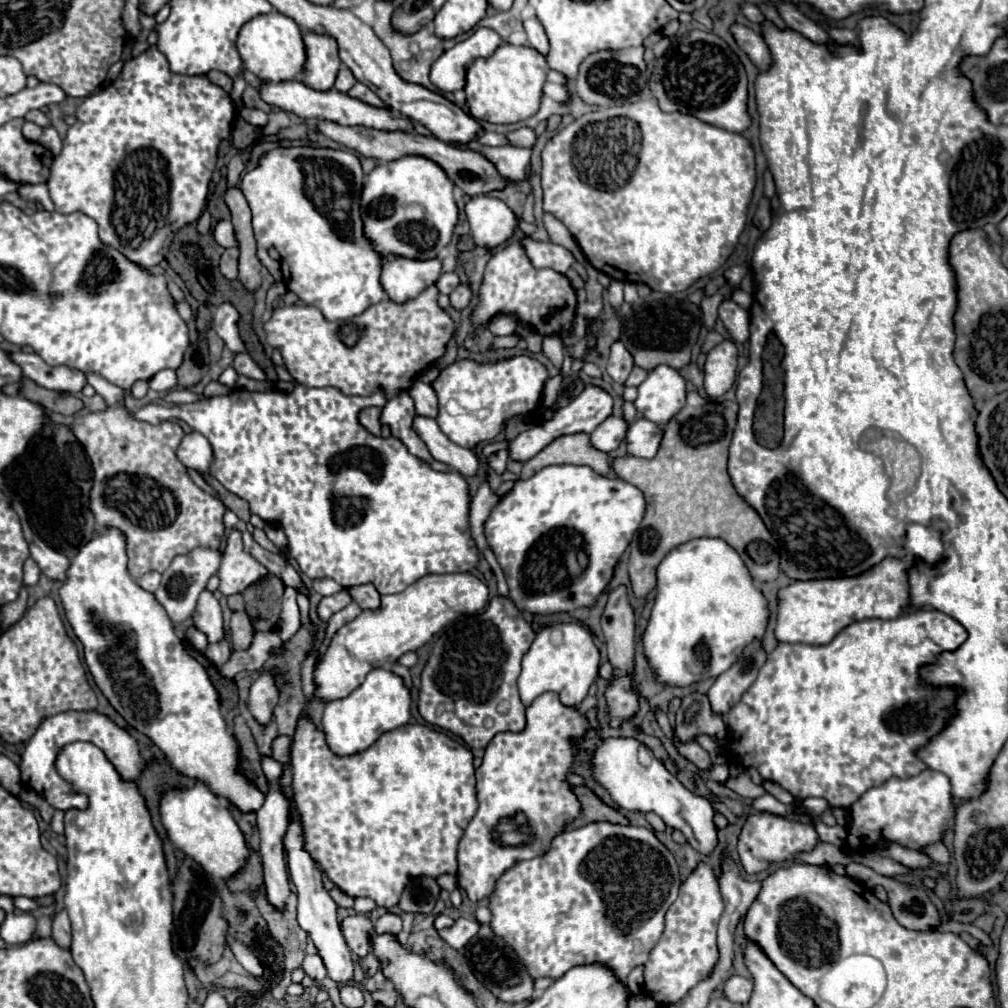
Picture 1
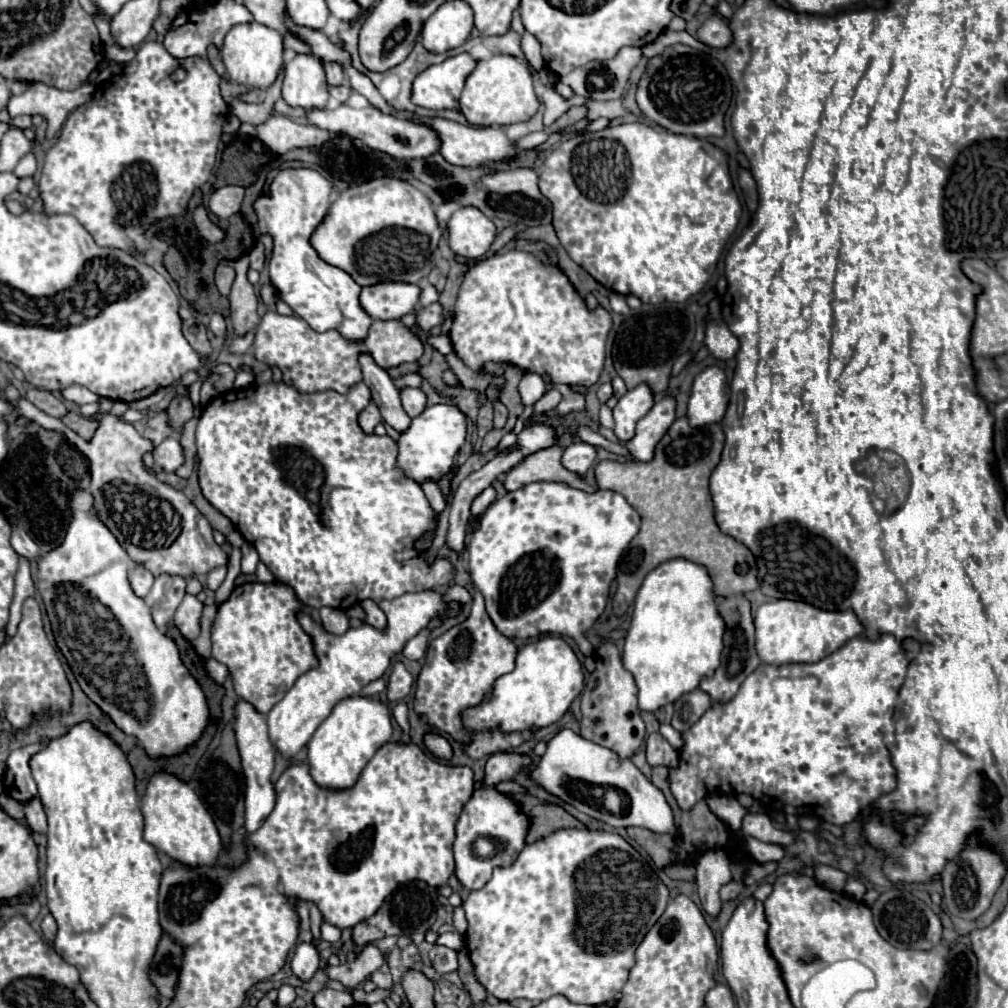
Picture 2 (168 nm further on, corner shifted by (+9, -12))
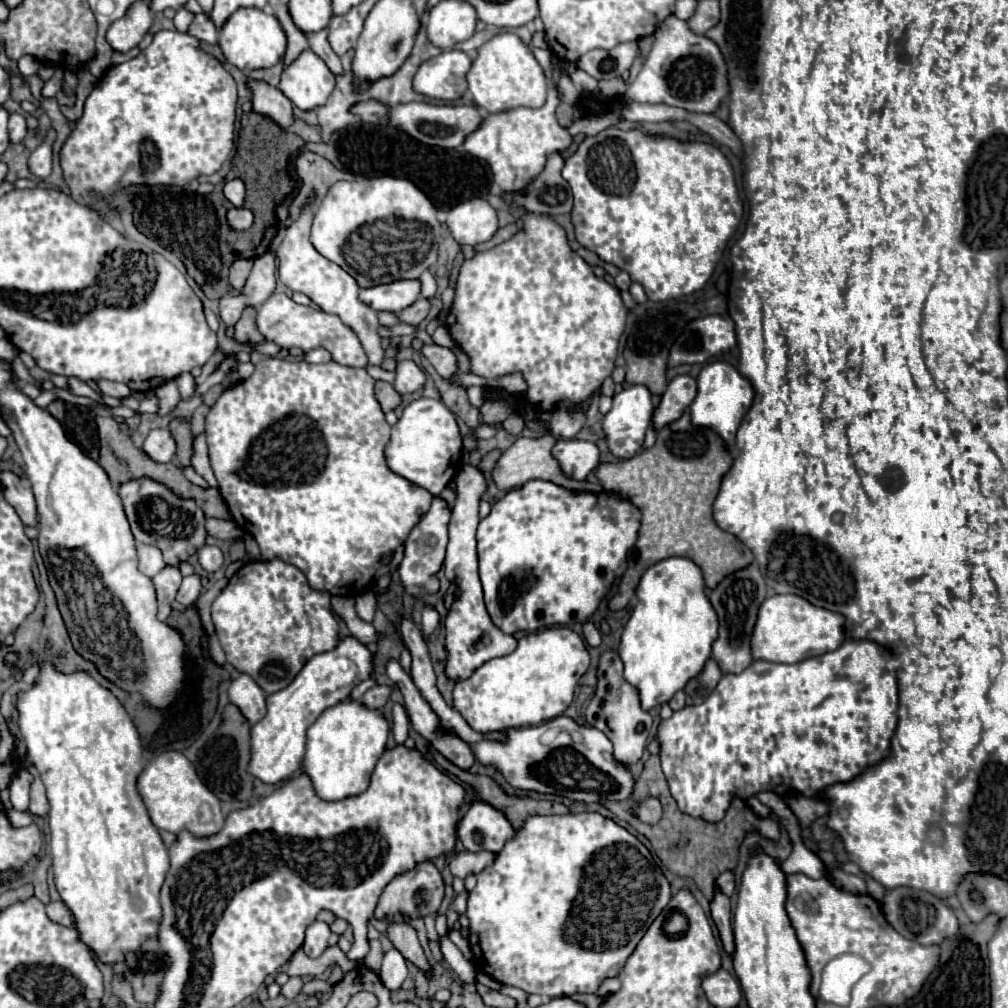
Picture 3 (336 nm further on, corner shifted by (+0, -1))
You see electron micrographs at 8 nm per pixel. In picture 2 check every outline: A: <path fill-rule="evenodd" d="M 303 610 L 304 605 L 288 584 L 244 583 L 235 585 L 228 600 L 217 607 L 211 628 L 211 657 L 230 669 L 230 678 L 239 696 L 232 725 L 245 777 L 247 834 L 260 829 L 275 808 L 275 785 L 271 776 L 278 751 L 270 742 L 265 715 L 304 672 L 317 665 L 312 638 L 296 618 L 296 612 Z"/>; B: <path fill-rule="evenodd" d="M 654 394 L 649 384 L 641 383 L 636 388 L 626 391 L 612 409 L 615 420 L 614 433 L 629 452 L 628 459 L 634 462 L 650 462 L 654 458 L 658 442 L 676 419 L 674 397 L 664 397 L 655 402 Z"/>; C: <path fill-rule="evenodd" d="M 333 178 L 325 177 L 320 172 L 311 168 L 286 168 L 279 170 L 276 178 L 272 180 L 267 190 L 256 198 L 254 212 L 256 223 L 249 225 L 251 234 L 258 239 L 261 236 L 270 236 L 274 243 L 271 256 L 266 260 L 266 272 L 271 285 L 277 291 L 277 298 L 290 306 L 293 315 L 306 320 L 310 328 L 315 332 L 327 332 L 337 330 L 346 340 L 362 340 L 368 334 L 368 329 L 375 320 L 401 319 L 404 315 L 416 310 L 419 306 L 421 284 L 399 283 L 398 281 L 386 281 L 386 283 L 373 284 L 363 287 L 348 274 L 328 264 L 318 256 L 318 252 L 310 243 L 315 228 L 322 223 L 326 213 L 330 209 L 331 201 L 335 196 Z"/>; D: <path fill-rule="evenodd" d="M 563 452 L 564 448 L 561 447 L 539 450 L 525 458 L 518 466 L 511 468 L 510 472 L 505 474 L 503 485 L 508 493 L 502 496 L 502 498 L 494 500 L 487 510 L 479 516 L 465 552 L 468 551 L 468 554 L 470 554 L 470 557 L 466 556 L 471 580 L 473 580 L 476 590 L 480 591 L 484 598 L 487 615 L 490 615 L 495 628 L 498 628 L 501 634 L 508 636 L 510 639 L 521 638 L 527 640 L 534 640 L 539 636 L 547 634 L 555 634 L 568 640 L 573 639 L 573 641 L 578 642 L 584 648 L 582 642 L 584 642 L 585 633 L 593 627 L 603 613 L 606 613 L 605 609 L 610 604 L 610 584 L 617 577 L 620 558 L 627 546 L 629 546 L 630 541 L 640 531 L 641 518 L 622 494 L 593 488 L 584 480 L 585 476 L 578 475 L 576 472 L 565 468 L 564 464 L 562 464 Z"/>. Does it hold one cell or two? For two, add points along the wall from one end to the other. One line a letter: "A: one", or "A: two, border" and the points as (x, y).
A: two, border (239, 700), (244, 699), (248, 701), (258, 712), (264, 715)
B: two, border (655, 402), (637, 422), (630, 439), (622, 444)
C: two, border (363, 287), (359, 294), (359, 303), (372, 319)
D: two, border (596, 488), (591, 491), (585, 491), (564, 482), (534, 481), (508, 492)

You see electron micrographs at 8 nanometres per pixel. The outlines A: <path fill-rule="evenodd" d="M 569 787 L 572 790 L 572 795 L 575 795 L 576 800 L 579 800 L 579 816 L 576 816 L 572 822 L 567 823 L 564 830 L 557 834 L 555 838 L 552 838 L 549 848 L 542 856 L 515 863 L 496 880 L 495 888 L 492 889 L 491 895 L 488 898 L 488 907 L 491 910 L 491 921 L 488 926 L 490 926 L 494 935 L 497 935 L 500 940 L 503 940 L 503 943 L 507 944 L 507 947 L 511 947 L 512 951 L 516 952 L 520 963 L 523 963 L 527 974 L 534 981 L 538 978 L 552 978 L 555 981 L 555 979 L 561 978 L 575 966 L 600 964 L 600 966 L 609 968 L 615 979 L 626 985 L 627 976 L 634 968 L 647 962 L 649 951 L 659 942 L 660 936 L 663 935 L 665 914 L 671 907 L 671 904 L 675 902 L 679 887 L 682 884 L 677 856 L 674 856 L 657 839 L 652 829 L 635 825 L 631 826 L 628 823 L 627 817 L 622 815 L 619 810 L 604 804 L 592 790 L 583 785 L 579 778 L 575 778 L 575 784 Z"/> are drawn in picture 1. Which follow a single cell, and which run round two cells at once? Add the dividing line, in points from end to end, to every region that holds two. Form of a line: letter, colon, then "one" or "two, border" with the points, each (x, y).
A: two, border (627, 824), (601, 820), (564, 829)

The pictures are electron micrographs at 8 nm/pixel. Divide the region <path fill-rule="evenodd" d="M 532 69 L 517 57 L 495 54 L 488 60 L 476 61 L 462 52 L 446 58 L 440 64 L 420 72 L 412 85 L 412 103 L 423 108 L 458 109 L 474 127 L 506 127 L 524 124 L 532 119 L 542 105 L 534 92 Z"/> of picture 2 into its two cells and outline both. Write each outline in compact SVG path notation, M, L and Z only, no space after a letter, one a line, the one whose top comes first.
M466 52L428 66L413 82L412 103L433 110L459 109L465 80L476 66L477 61Z
M495 54L488 60L477 62L474 71L465 80L459 101L459 112L464 114L468 125L474 127L506 127L524 124L532 119L542 105L534 92L532 69L517 57Z

